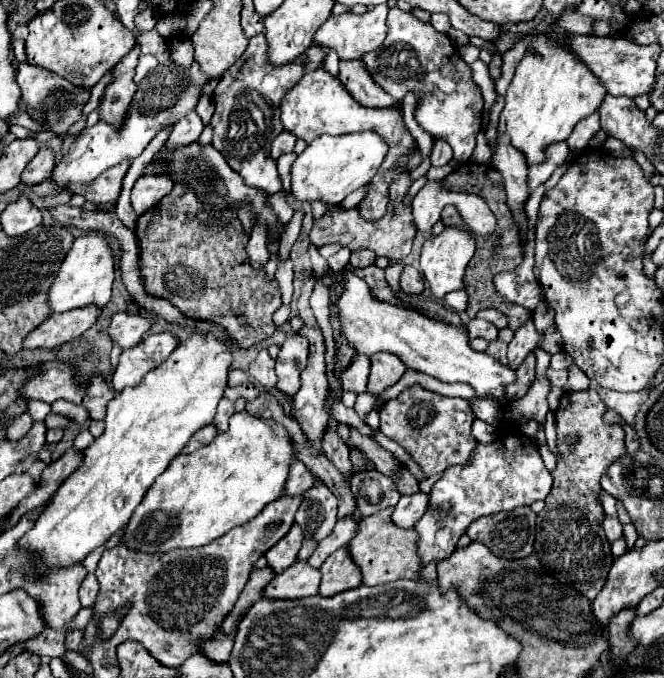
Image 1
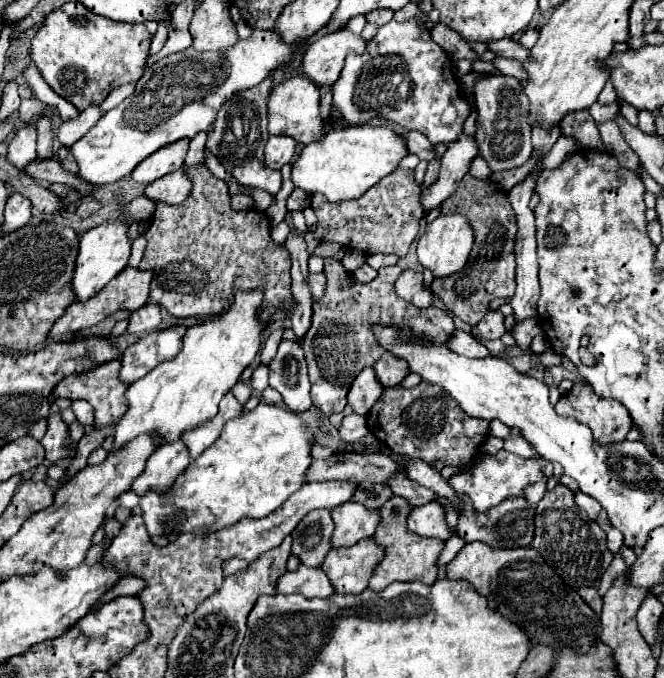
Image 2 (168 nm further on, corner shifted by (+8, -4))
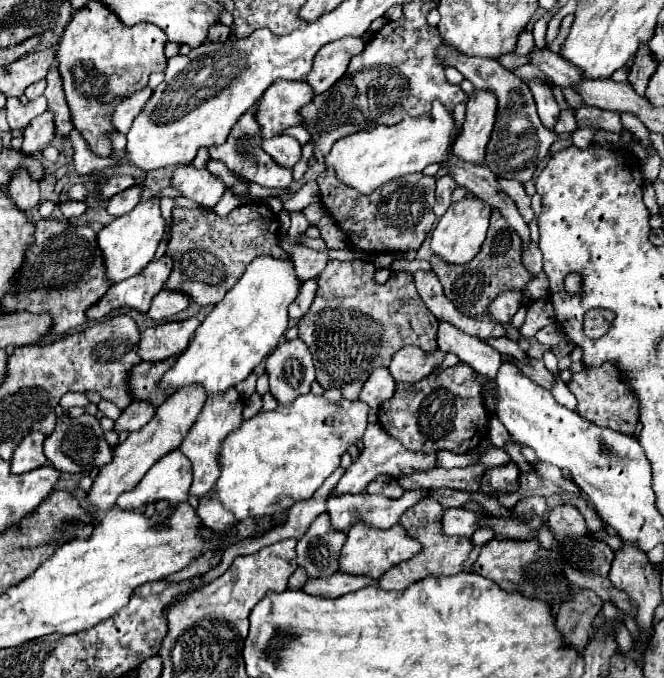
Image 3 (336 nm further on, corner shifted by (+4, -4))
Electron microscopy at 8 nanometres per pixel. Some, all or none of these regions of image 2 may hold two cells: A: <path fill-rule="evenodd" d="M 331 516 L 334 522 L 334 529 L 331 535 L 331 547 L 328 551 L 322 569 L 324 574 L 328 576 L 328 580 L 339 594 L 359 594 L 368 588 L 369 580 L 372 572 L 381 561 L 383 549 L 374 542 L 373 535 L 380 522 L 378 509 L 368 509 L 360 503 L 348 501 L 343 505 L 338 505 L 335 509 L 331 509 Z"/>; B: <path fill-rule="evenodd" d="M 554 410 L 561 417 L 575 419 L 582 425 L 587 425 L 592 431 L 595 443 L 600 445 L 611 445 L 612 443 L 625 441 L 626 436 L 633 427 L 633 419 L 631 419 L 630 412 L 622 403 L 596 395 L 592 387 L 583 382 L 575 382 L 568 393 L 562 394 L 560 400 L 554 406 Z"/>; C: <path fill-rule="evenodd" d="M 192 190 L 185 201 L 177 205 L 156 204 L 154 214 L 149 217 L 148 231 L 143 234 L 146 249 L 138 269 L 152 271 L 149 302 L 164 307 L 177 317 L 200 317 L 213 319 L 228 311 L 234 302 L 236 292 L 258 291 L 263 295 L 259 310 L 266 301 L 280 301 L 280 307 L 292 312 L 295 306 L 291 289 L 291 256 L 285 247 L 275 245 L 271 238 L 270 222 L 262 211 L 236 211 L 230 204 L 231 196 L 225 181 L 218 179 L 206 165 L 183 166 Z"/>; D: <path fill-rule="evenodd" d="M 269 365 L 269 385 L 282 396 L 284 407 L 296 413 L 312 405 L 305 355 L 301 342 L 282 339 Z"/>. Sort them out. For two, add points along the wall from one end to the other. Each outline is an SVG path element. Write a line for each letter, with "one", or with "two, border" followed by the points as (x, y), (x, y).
A: two, border (372, 538), (360, 539), (350, 546), (333, 548)
B: one
C: one
D: one

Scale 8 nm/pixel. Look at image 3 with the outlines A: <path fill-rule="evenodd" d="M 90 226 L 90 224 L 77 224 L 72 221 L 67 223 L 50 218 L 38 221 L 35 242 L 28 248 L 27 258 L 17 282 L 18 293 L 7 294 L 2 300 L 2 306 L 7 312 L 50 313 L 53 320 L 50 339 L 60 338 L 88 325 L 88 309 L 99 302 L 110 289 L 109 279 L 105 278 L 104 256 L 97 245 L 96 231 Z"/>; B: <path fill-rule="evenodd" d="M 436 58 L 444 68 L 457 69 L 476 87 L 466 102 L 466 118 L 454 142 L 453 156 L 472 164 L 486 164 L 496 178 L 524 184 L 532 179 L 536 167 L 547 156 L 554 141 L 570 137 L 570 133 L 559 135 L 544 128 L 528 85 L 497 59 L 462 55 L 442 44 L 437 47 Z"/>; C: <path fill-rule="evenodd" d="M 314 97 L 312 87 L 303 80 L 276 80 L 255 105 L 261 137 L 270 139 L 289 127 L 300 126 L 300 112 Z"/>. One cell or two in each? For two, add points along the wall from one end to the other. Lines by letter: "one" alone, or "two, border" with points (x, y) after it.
A: one
B: two, border (476, 89), (486, 89), (496, 97), (496, 116), (489, 140), (485, 146), (483, 163)
C: one

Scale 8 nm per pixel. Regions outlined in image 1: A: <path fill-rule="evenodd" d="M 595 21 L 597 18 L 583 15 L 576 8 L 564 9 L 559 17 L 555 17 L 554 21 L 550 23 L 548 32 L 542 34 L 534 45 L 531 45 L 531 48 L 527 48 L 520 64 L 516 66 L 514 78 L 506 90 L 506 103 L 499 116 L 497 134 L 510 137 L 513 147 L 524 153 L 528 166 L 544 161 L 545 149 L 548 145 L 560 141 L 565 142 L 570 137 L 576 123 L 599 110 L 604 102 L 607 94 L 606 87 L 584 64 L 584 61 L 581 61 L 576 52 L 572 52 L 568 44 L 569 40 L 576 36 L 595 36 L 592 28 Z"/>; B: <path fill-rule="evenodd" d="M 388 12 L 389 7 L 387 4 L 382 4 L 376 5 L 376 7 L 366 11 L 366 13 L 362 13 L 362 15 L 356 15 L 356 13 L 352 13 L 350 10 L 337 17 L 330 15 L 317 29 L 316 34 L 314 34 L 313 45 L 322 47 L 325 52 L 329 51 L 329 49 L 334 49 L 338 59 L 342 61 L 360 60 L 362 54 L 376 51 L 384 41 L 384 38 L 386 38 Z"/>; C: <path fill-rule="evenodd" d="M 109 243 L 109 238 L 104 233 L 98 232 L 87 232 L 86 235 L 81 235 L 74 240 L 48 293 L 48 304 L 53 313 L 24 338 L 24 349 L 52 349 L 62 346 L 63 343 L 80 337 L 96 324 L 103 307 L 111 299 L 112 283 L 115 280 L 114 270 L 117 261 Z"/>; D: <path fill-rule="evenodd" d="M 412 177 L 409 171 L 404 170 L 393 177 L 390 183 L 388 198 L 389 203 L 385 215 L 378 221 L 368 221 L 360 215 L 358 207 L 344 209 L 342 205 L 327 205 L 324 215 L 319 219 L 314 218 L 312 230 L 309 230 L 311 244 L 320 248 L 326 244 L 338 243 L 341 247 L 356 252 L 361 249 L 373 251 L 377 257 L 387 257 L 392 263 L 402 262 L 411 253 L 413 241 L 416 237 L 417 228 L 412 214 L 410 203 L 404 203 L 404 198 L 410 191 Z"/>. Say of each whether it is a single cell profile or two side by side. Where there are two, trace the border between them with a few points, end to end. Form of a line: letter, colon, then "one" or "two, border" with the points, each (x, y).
A: one
B: one
C: two, border (102, 308), (90, 303), (53, 313)
D: one

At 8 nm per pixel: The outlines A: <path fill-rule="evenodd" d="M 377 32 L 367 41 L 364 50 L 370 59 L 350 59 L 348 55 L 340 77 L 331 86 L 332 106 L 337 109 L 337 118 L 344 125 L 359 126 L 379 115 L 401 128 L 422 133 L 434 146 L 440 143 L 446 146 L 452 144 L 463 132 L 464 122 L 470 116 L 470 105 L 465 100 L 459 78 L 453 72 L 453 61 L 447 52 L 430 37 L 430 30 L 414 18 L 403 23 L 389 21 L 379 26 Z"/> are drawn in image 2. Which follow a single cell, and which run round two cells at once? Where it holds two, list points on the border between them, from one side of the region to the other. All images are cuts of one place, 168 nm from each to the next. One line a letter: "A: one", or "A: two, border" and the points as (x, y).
A: one

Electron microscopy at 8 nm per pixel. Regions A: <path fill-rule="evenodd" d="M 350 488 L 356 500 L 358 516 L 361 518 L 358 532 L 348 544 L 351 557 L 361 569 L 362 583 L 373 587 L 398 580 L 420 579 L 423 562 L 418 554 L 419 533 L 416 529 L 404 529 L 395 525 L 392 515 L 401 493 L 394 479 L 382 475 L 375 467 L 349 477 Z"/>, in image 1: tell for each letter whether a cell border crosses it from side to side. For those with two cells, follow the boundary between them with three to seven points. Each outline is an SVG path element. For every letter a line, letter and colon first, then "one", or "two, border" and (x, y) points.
A: two, border (394, 506), (386, 506), (371, 515), (361, 518)

